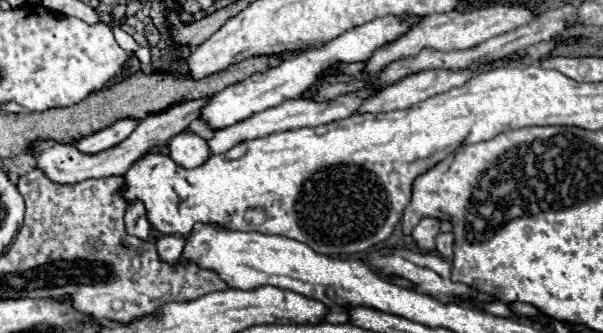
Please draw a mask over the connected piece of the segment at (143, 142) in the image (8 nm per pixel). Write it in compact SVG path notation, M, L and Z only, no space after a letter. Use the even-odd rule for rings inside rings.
M195 99L195 101L187 101L187 103L179 103L175 107L169 107L167 111L149 115L147 119L139 121L139 125L135 127L135 131L119 145L95 153L95 155L83 155L77 151L75 145L71 143L57 143L53 139L37 139L31 143L29 147L29 155L35 159L35 165L45 173L47 179L51 179L53 183L79 183L85 179L95 179L95 177L109 177L109 175L125 175L125 171L145 153L149 153L153 147L163 147L171 141L171 137L175 137L177 133L181 133L193 119L199 117L199 107L205 103L205 99Z

